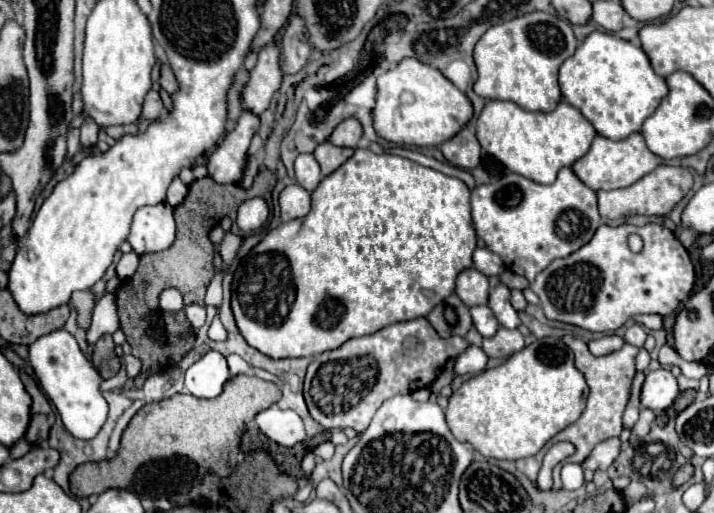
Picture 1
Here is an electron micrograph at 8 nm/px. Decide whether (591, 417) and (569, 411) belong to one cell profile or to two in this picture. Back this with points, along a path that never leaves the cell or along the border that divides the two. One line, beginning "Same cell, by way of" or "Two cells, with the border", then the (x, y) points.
Two cells, with the border (536, 455), (557, 433), (563, 431), (571, 423), (575, 423), (584, 411), (588, 385), (583, 374), (575, 367), (574, 357)

